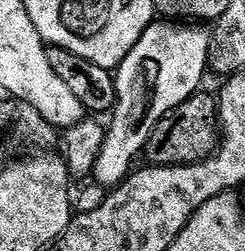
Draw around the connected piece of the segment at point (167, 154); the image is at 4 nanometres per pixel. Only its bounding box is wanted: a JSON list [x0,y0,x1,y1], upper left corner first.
[145,91,219,166]

